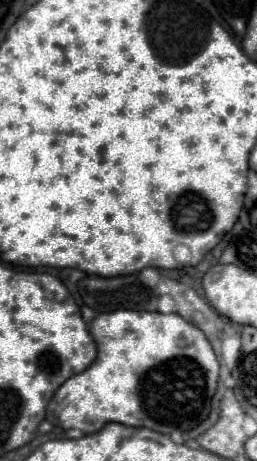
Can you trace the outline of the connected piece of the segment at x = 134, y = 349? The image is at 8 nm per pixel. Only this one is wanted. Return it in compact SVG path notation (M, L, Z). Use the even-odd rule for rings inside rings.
M118 306L104 309L106 311L98 312L96 318L90 322L90 334L96 342L98 358L90 368L74 374L68 382L64 382L64 386L58 388L46 408L46 420L64 430L78 428L84 434L100 432L110 422L134 428L150 428L160 434L172 434L174 430L188 432L202 424L210 414L210 404L220 372L220 364L210 342L204 338L200 340L200 344L192 344L192 340L204 336L204 332L191 322L186 322L177 313L160 312L158 306L154 312Z

